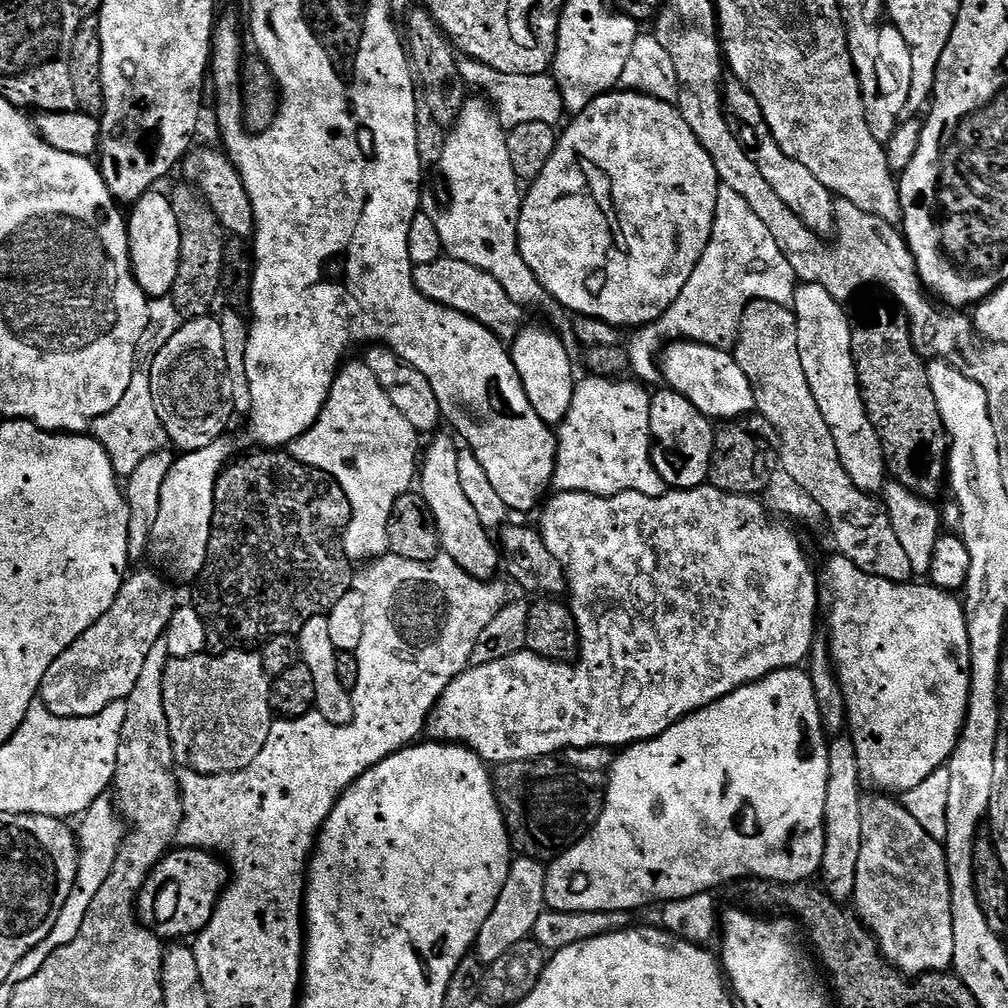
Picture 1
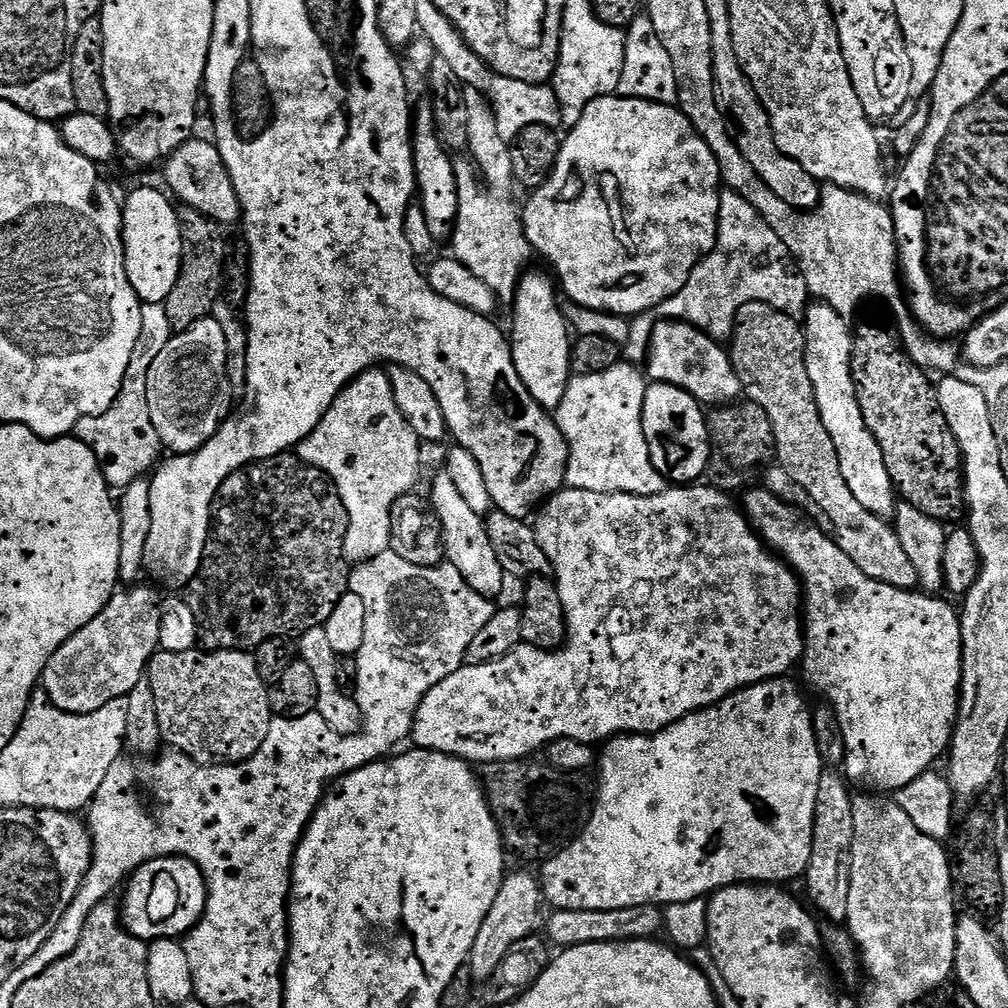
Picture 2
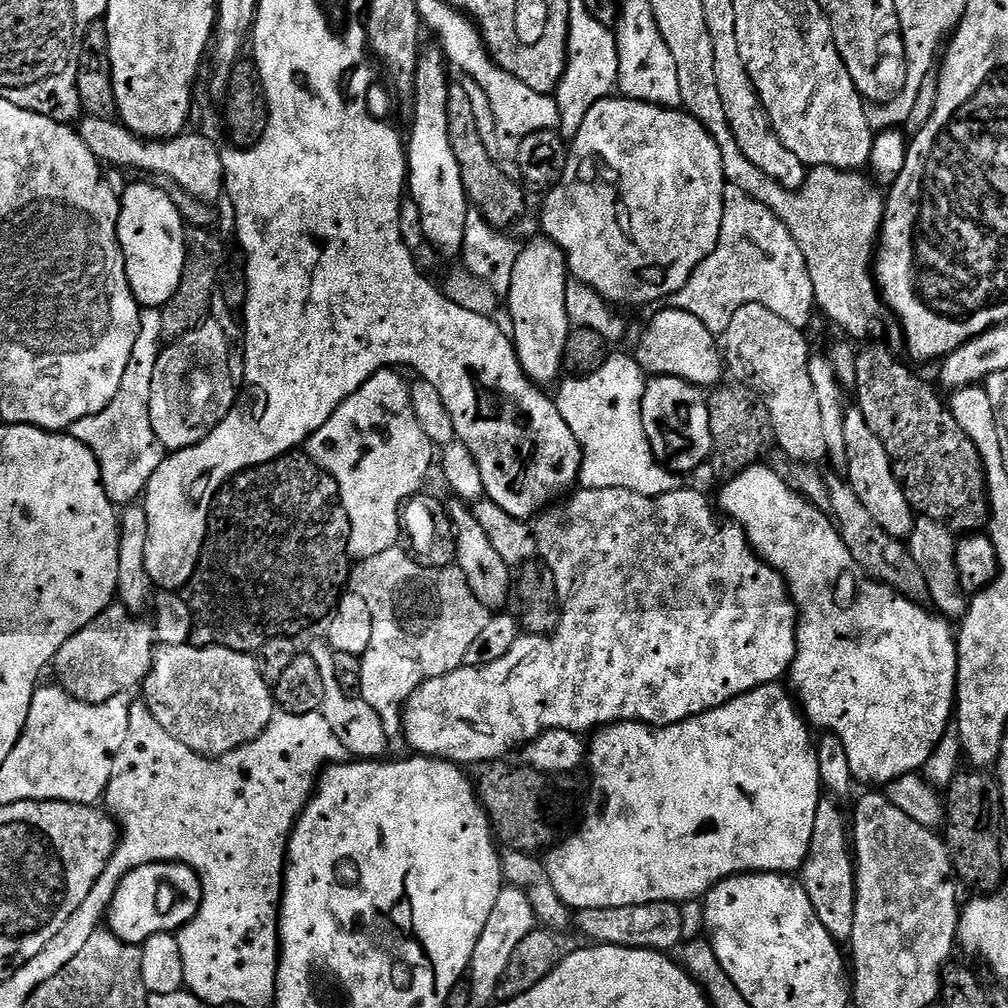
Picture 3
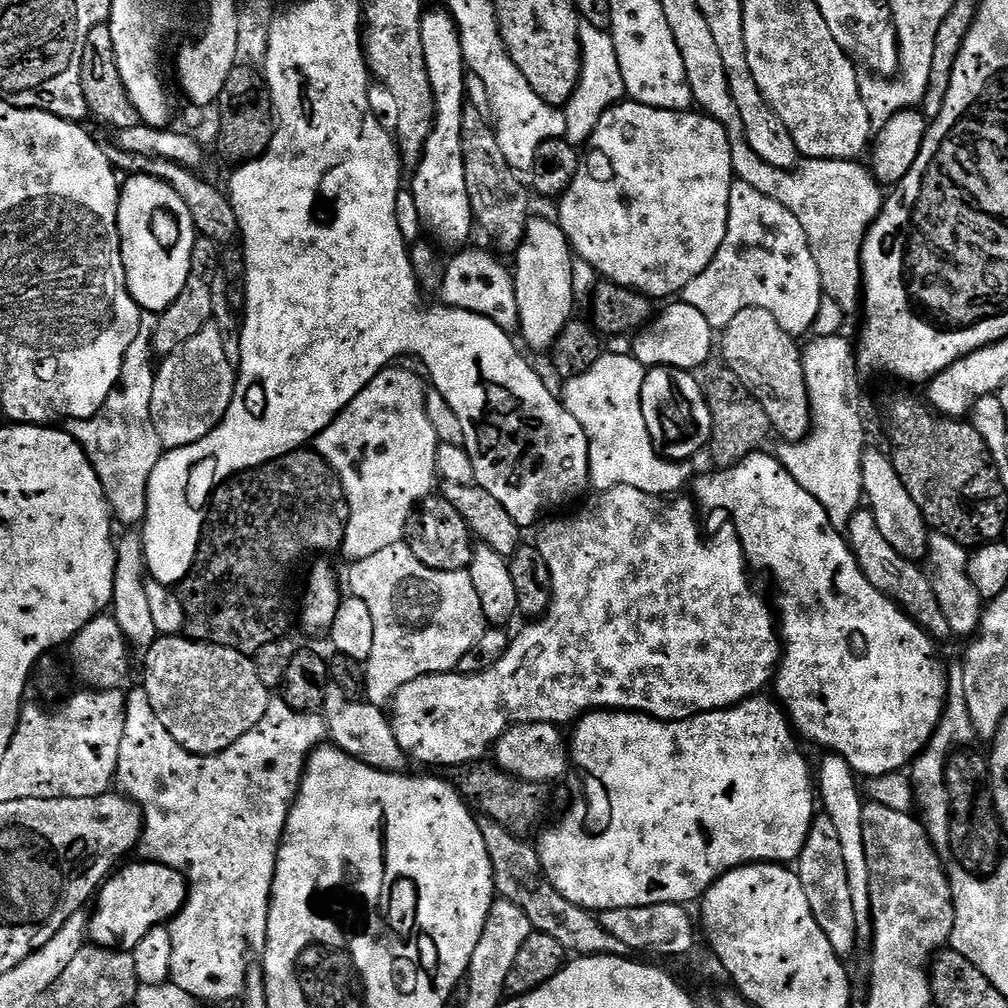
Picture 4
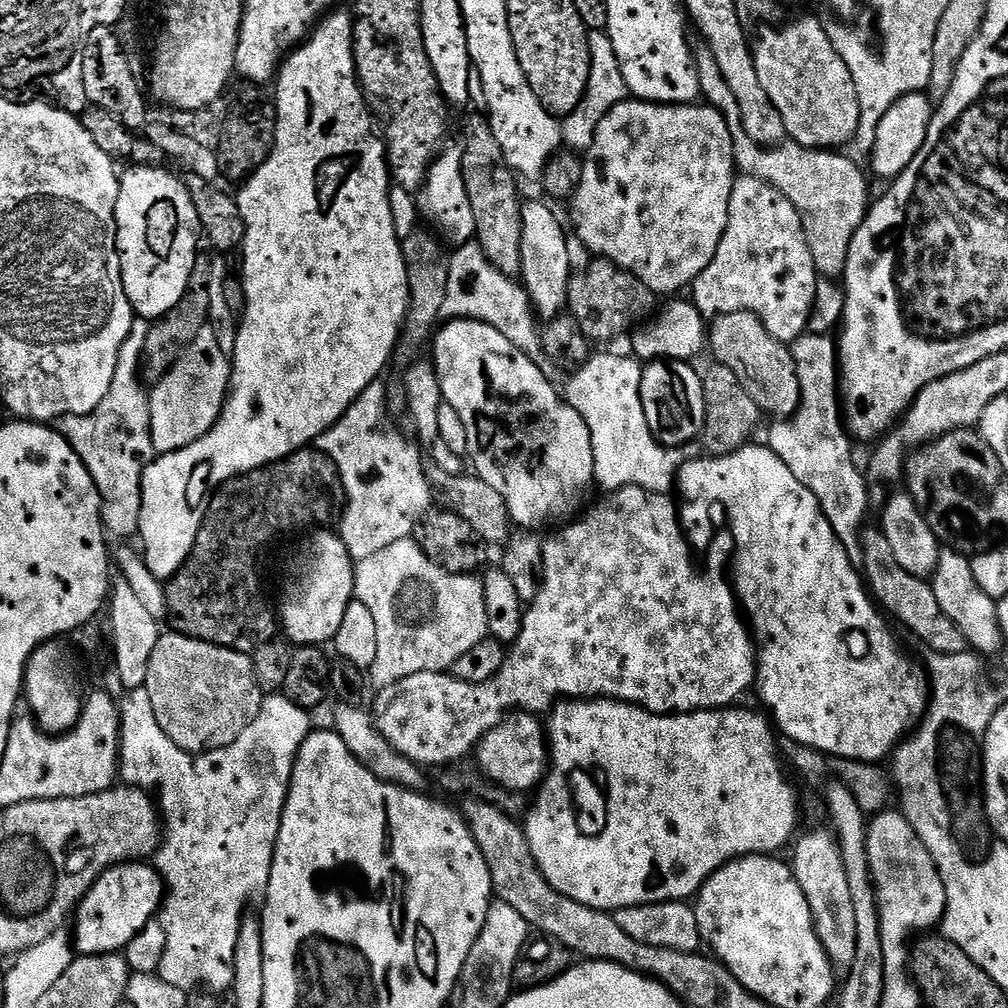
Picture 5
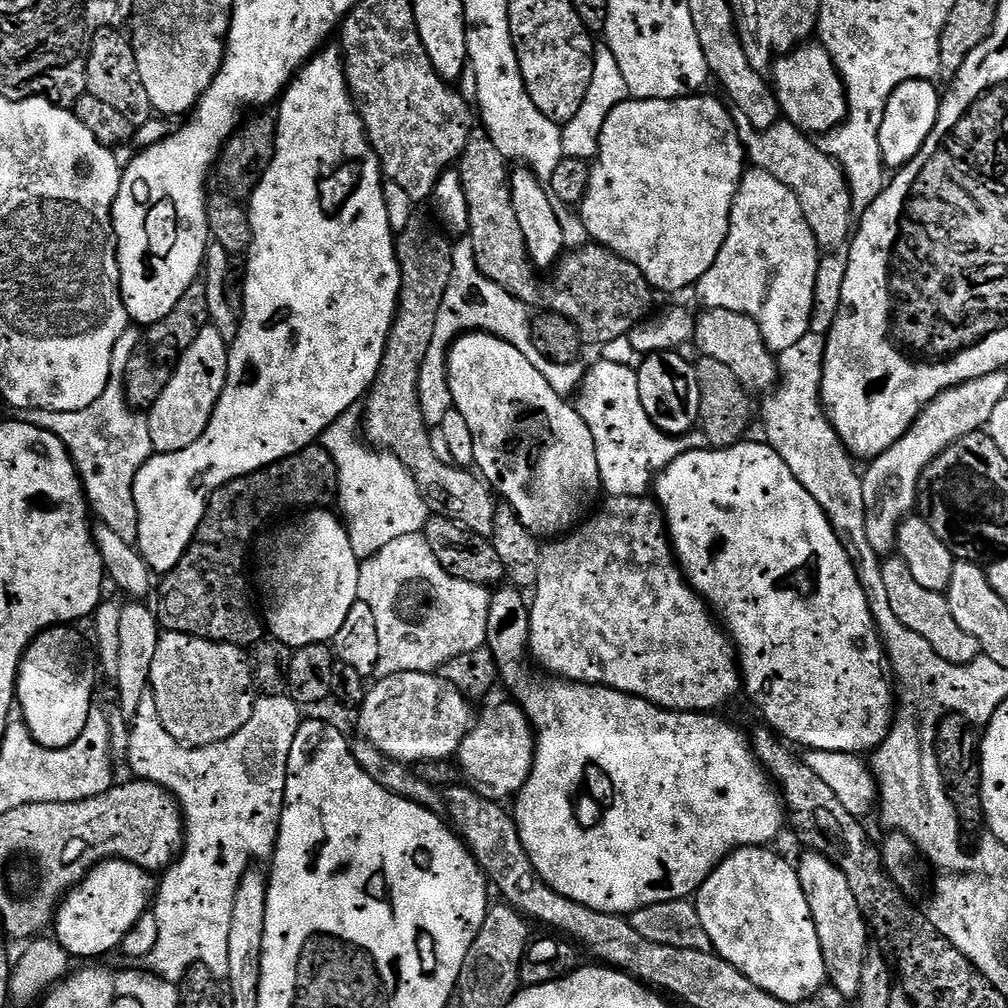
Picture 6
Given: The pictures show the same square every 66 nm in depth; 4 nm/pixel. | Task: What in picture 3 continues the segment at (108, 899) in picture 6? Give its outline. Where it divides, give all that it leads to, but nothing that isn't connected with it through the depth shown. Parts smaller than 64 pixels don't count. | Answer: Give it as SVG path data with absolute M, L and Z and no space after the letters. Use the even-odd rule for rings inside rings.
M147 864L120 879L112 903L106 908L106 928L122 942L143 946L154 934L180 931L196 917L202 902L202 886L194 870L185 864Z

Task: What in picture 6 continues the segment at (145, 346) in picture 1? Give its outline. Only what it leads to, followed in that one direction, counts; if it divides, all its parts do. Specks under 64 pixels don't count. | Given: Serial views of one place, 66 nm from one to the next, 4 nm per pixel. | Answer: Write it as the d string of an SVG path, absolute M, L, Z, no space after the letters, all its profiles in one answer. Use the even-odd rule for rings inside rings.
M130 326L122 338L114 342L114 358L106 390L102 390L93 404L77 412L47 412L34 408L26 416L27 423L54 434L64 443L84 484L84 495L88 497L95 519L110 526L110 530L130 545L135 545L138 538L134 478L138 478L138 470L142 470L144 463L154 455L147 415L130 407L124 393L126 362L130 362L130 354L134 354L141 335L139 327Z

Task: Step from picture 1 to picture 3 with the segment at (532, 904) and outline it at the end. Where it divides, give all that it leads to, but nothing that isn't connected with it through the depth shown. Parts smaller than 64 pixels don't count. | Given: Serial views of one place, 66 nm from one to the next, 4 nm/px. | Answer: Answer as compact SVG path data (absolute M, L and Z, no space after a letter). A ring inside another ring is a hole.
M501 888L498 902L494 902L494 910L490 910L490 918L486 918L486 930L482 930L482 938L478 938L478 946L474 946L472 963L470 965L470 983L472 986L473 1005L493 1003L496 991L500 985L502 974L506 974L506 966L510 966L510 958L514 949L526 934L537 927L538 921L530 906L530 898L522 894L522 890ZM472 976L472 977L471 977Z

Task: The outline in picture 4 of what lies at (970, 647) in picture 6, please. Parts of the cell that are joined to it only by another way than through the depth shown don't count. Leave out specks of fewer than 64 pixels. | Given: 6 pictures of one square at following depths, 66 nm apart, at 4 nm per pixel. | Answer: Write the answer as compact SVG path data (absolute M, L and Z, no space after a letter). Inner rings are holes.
M861 510L854 514L846 529L846 539L862 574L866 574L866 578L876 589L903 608L912 621L922 626L922 630L926 630L933 640L943 642L953 635L950 623L946 622L946 617L942 614L937 595L931 589L925 569L917 561L900 556L898 550L894 550L894 546L886 542L886 537L882 535L882 530L878 530L878 522L870 510Z

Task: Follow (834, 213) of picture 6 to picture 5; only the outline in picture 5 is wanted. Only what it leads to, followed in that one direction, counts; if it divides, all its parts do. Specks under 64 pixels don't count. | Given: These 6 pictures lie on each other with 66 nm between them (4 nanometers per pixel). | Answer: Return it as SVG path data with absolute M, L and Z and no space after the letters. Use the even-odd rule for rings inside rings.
M706 46L697 47L694 59L701 97L711 108L718 110L718 114L726 118L726 126L730 126L730 134L734 138L737 169L743 175L753 176L774 186L783 196L790 198L794 210L798 210L800 215L817 273L824 278L843 277L848 247L858 226L862 226L870 207L869 177L866 172L864 177L861 165L853 160L851 155L841 154L836 150L807 148L791 142L775 146L754 142L754 138L746 134L746 126L742 126L742 110L738 110L738 101L735 100L730 85L722 75L718 62L714 62L712 51Z

